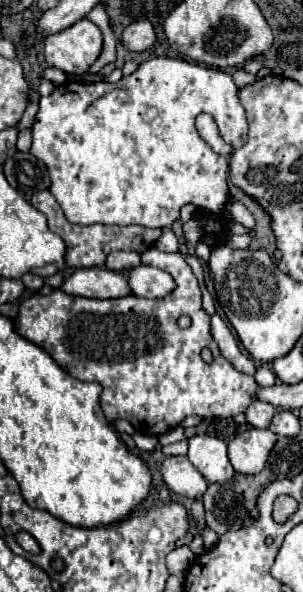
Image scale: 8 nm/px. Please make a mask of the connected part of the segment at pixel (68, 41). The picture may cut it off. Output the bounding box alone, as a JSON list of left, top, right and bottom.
[45,18,103,74]

